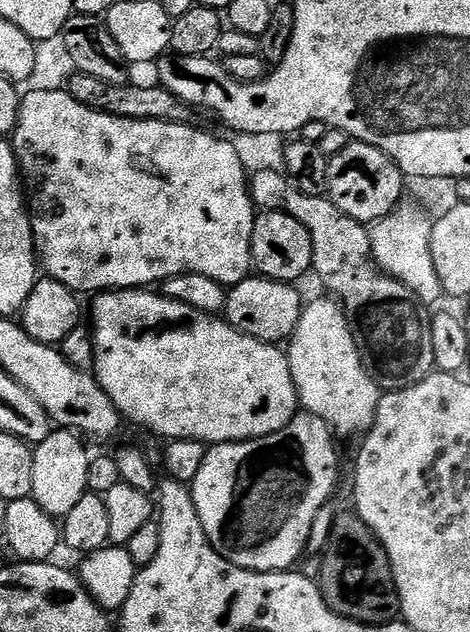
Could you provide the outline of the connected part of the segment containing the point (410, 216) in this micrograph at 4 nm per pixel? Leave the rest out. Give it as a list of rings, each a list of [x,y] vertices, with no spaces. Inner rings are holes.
[[[397,205],[390,215],[369,227],[371,257],[384,275],[392,276],[406,285],[419,297],[422,304],[433,306],[432,304],[439,299],[442,300],[444,296],[441,283],[438,282],[437,271],[434,269],[433,256],[430,254],[433,221],[419,205],[411,205]]]

